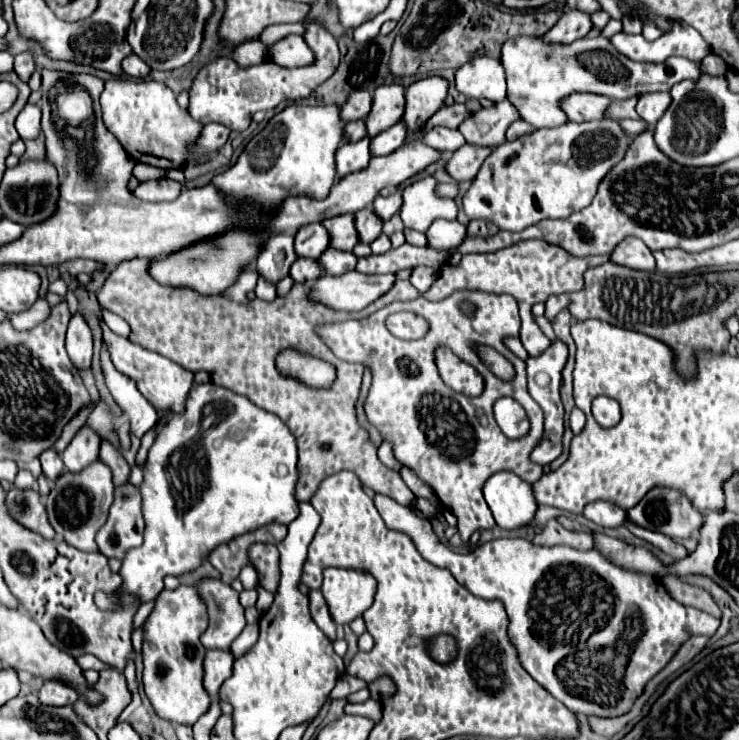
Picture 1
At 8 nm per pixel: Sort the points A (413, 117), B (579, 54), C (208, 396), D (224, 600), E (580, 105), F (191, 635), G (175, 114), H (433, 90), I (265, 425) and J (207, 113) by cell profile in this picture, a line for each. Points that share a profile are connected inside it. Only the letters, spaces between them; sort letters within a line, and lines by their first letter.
A H
B
C I
D
E
F
G
J

